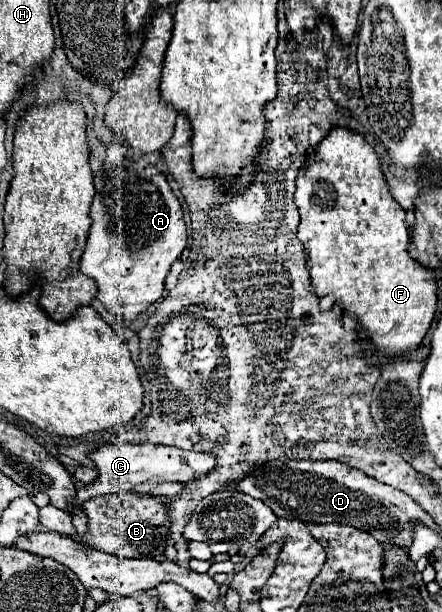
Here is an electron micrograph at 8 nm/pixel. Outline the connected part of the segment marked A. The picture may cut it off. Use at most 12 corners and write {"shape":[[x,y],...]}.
{"shape":[[143,158],[95,172],[79,270],[133,322],[163,296],[187,226]]}

